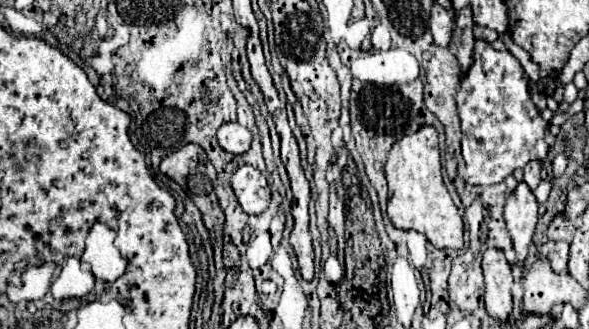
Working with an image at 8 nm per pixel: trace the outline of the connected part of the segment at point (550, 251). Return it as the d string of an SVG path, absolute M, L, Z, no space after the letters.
M547 241L541 245L541 257L549 261L551 269L555 273L565 273L567 271L567 261L569 261L569 245L563 241Z

